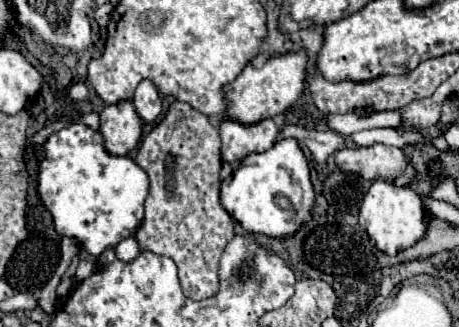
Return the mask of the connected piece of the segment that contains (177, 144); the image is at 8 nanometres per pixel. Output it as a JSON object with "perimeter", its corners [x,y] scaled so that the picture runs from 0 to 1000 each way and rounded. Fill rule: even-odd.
{"perimeter":[[[377,312],[364,355],[342,379],[303,446],[294,495],[325,538],[325,599],[316,612],[316,667],[294,709],[294,734],[307,765],[355,777],[381,795],[390,820],[390,856],[399,899],[420,917],[455,911],[473,893],[473,807],[490,746],[512,722],[512,679],[481,630],[481,422],[477,398],[455,361],[412,318]]]}

